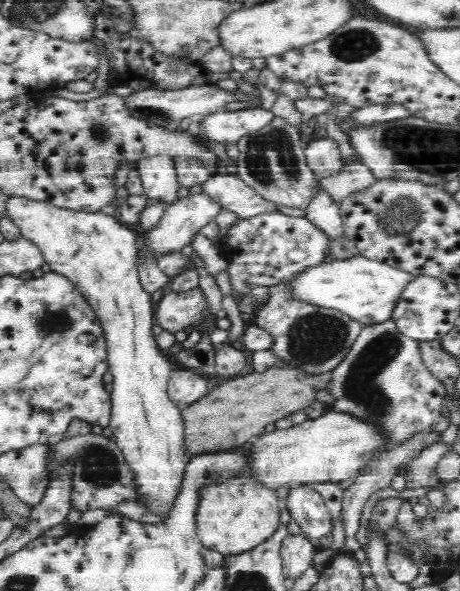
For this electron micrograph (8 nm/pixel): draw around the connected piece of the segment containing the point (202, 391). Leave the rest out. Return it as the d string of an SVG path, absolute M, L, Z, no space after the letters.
M179 367L171 375L167 391L172 402L190 405L204 398L210 388L208 377L192 369Z

